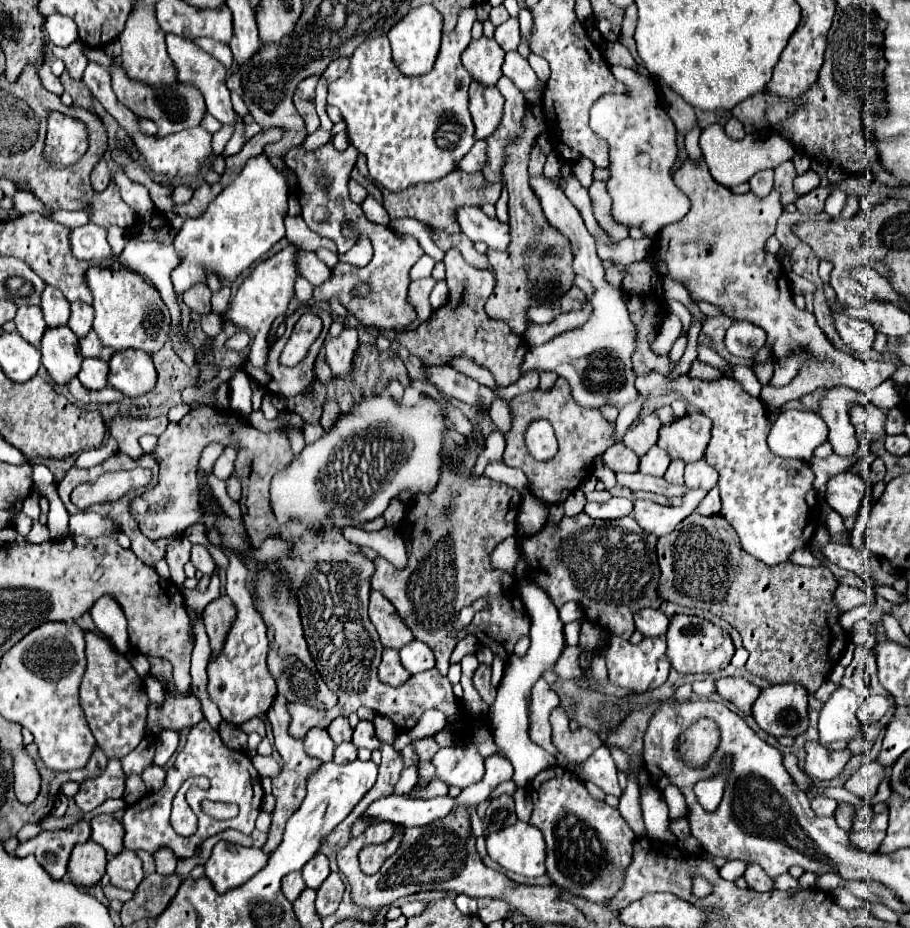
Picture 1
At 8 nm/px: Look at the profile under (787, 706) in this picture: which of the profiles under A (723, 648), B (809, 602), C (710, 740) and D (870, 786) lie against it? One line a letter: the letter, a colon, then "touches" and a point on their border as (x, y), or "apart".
A: apart
B: touches (793, 682)
C: apart
D: apart

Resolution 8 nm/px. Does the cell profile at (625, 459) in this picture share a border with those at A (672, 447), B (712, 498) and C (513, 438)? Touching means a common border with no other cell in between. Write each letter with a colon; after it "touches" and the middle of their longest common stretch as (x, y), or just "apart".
A: apart
B: apart
C: touches (608, 447)

